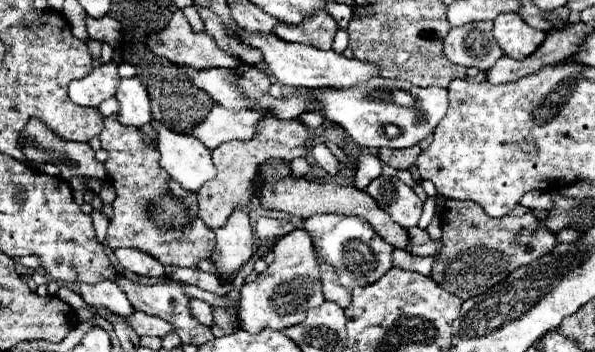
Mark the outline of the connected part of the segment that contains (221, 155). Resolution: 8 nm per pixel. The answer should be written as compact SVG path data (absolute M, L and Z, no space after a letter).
M267 116L257 122L255 136L251 140L233 140L223 142L213 150L213 162L217 166L217 176L207 182L199 190L199 216L201 220L211 228L217 230L227 224L229 216L235 210L251 212L255 208L255 200L259 196L259 168L269 160L285 160L291 162L293 158L307 154L307 138L309 130L299 120L279 120L273 116Z

